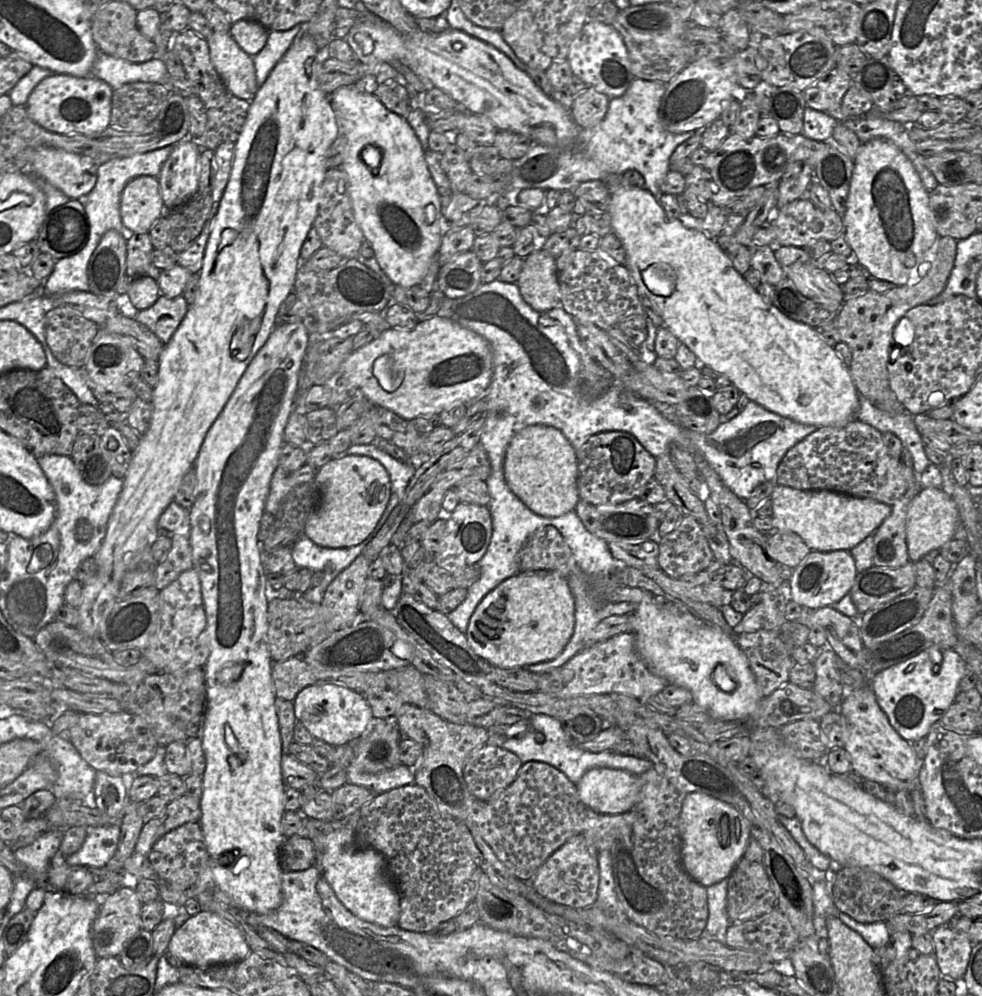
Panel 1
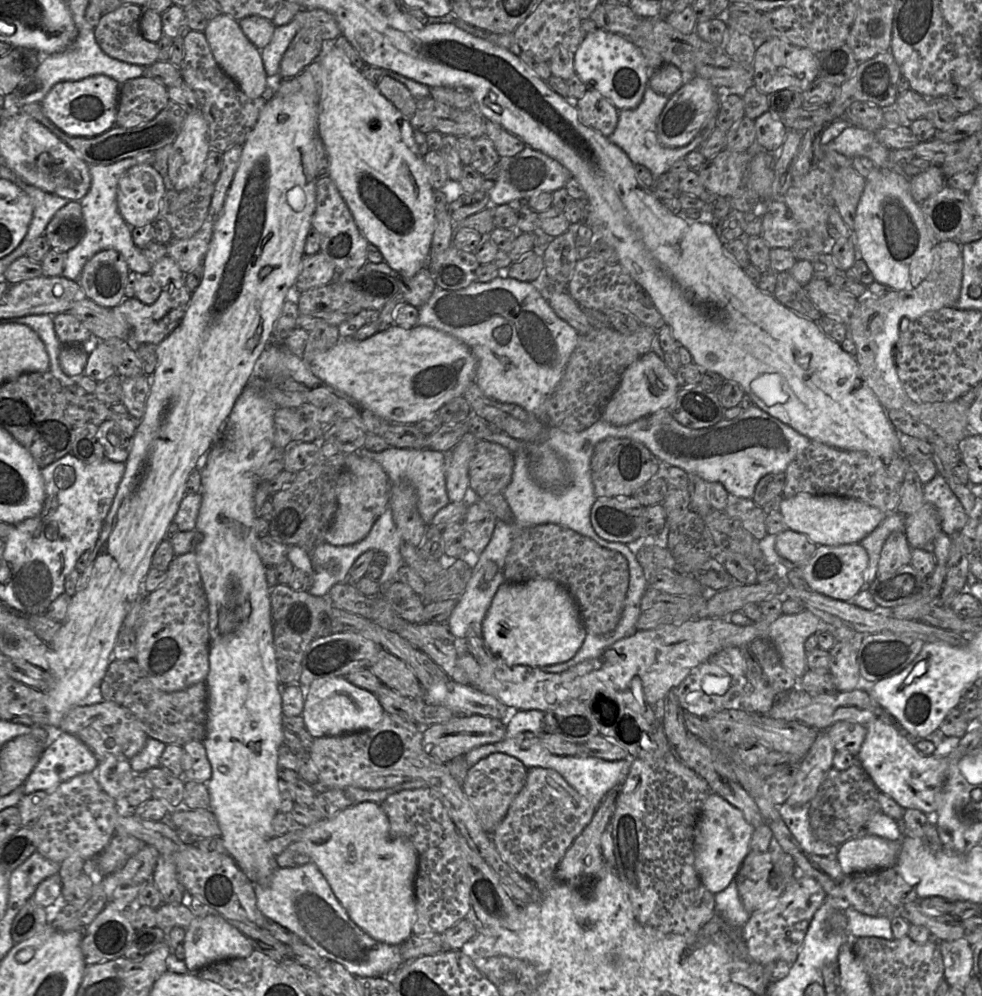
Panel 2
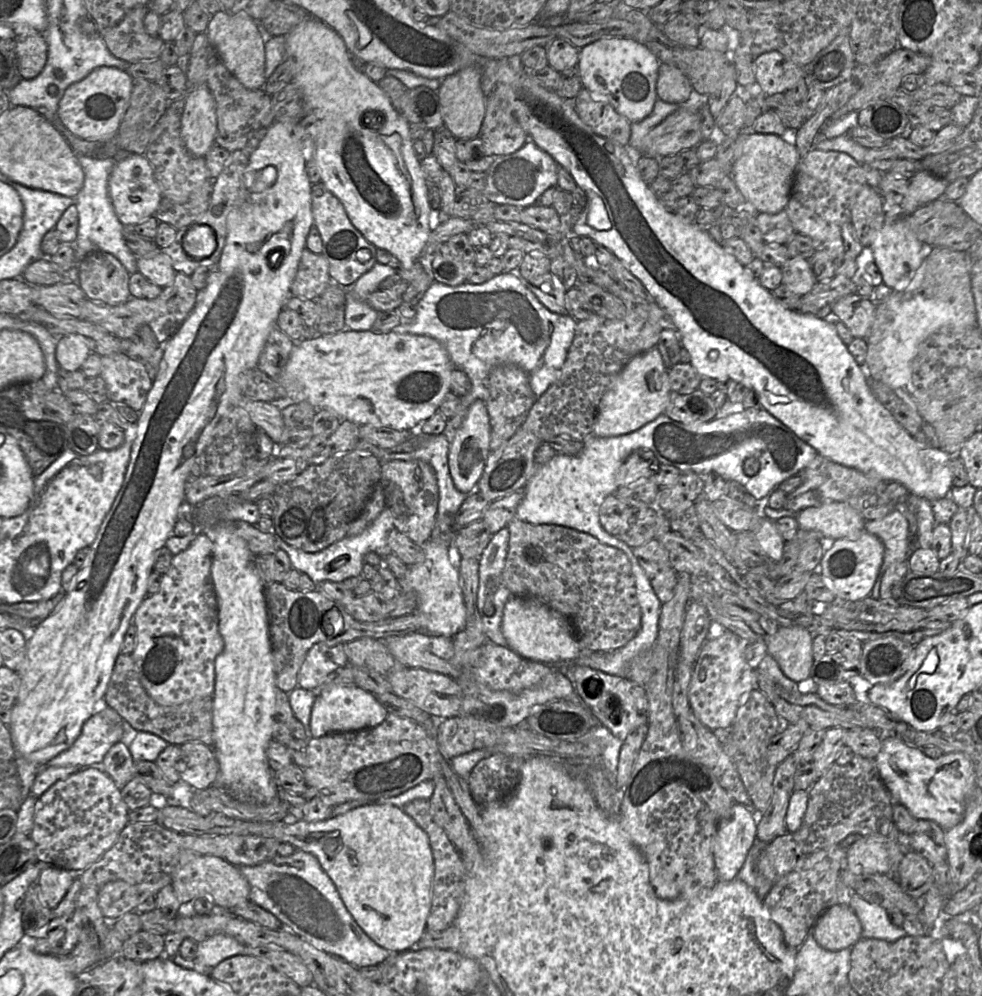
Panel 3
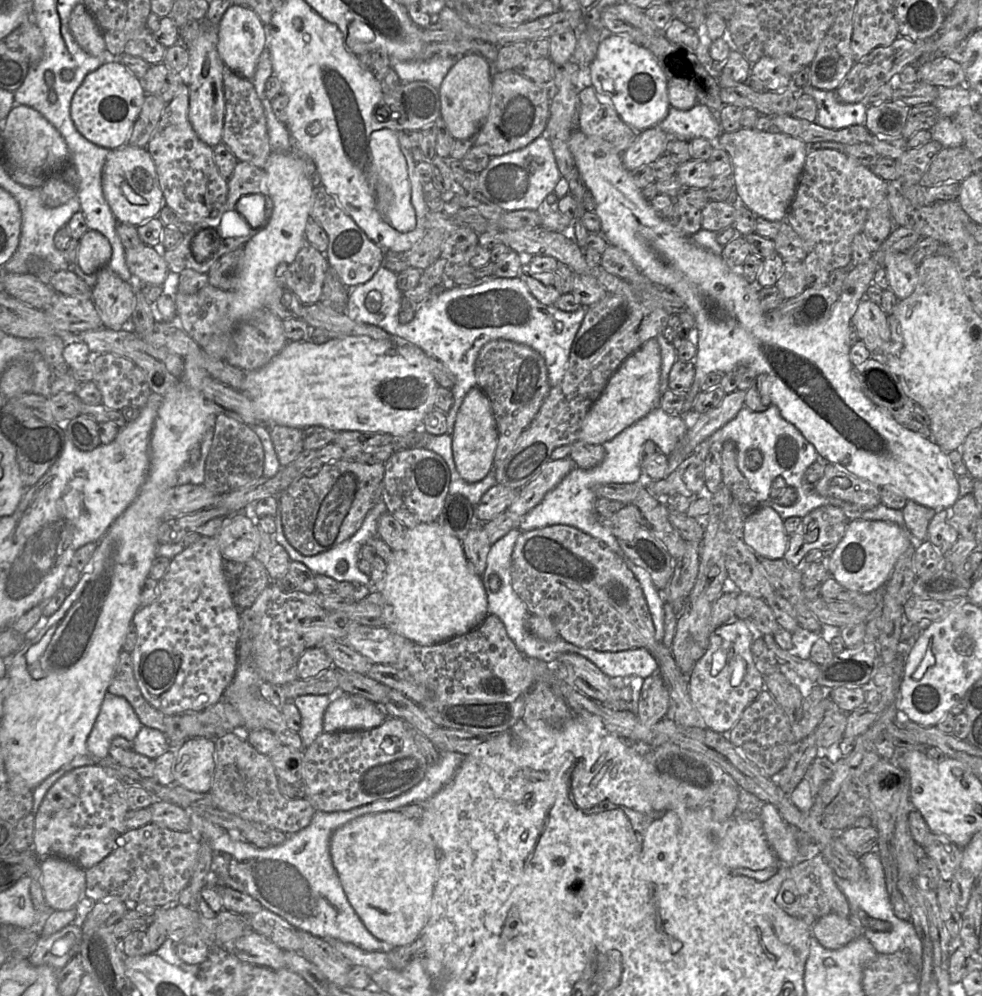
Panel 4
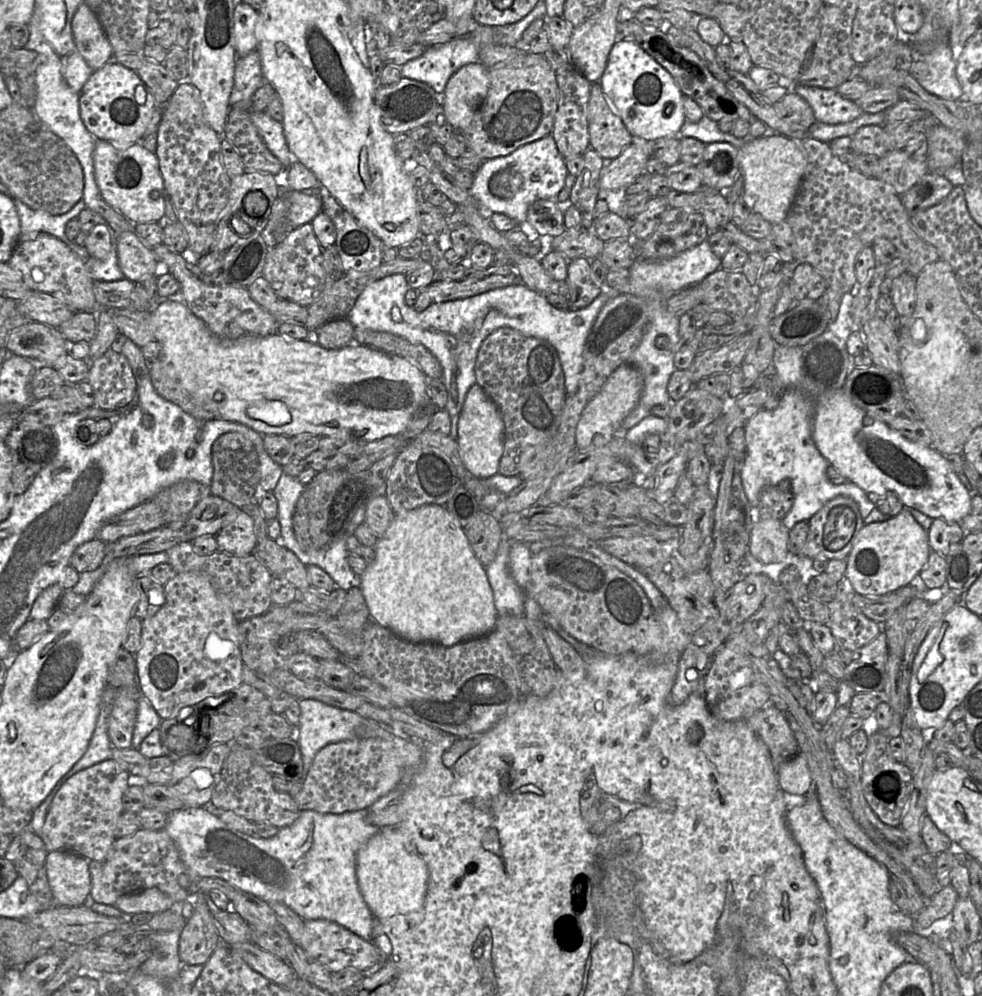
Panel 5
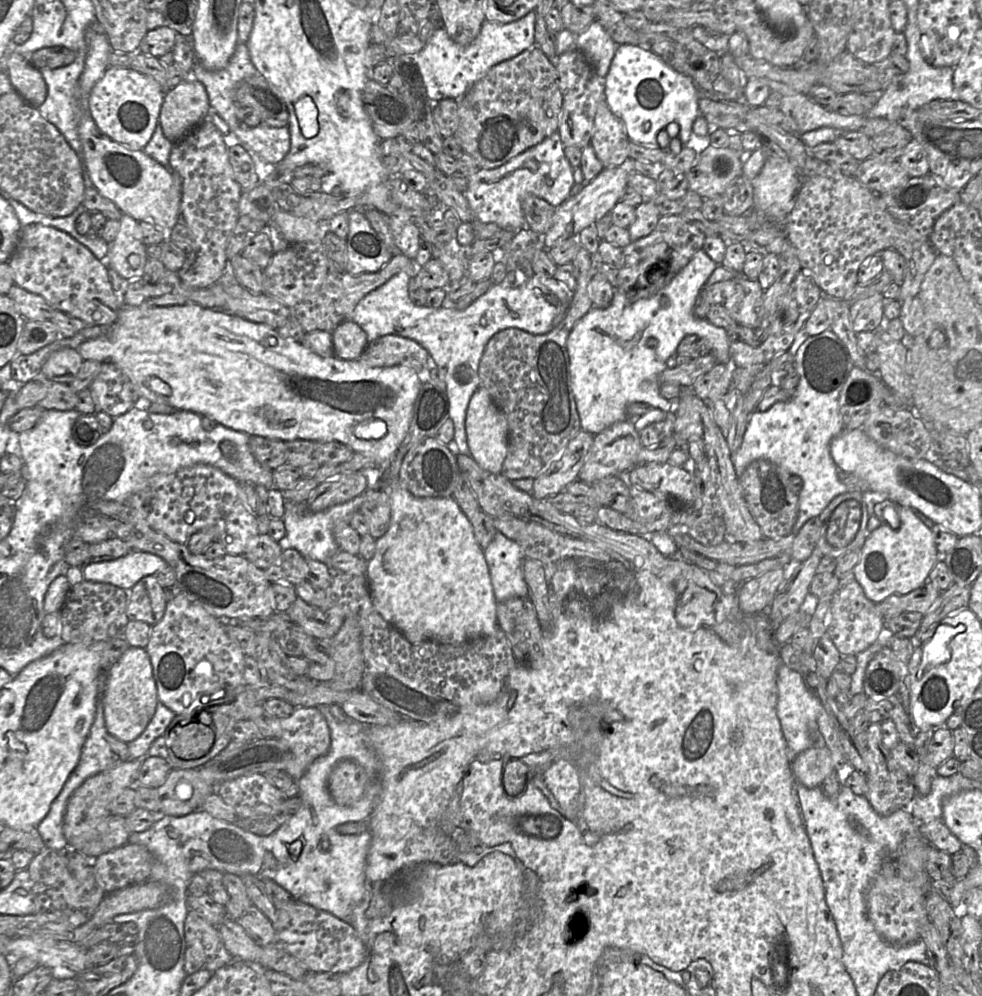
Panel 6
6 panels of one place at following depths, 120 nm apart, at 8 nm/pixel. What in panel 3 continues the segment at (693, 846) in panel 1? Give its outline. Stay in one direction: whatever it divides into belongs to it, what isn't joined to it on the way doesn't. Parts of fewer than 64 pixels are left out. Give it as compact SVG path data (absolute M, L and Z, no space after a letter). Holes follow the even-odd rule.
M734 803L729 815L723 818L713 840L713 856L717 873L717 881L730 881L737 874L745 862L750 848L756 840L757 820L750 806Z

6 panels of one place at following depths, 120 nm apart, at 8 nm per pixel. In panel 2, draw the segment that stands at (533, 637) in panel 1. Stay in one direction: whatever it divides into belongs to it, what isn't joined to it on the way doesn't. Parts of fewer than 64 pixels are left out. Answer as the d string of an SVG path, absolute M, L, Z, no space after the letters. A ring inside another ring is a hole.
M531 579L525 582L507 582L505 581L497 590L491 605L482 622L482 640L488 651L501 658L509 666L529 666L534 668L543 668L545 666L560 664L574 657L583 644L586 636L579 606L568 589L562 584L551 579Z

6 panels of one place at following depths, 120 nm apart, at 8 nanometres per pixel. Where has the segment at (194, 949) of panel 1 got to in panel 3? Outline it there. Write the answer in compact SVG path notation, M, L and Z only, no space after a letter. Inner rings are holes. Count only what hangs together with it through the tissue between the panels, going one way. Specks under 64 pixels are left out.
M215 934L198 943L197 956L193 960L200 973L214 968L221 961L242 954L245 945L225 934Z

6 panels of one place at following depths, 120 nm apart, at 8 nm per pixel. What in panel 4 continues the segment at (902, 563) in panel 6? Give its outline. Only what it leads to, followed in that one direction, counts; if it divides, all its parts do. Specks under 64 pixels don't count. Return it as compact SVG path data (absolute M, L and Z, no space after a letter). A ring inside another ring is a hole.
M851 520L845 535L829 554L829 571L844 587L872 593L885 587L900 556L911 546L912 536L904 526L882 520Z

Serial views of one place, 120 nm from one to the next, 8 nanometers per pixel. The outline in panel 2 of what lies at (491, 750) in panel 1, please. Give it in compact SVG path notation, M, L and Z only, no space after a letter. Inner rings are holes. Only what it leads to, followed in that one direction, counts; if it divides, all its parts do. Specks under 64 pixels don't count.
M492 753L469 768L461 787L488 834L492 834L499 826L513 800L525 785L527 770L521 761L504 753Z

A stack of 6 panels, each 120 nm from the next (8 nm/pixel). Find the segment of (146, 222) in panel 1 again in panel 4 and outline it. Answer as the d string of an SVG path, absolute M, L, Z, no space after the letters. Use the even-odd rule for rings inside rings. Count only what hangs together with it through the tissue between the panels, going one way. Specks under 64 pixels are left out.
M124 145L110 149L102 171L104 196L118 222L139 226L158 217L164 206L163 192L155 164L146 147Z

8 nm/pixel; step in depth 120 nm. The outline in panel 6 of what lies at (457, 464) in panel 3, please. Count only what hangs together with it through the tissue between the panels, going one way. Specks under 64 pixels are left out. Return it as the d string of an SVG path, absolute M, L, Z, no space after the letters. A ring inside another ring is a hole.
M484 388L473 393L466 412L465 432L469 454L484 470L500 473L507 454L508 423L504 412L496 405Z

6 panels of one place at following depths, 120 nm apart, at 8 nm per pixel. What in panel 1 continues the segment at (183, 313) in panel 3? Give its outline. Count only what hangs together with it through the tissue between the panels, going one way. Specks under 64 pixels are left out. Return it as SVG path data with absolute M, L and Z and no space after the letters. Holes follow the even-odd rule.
M160 295L149 308L134 312L134 318L166 344L181 324L188 309L189 305L183 295L176 298Z

